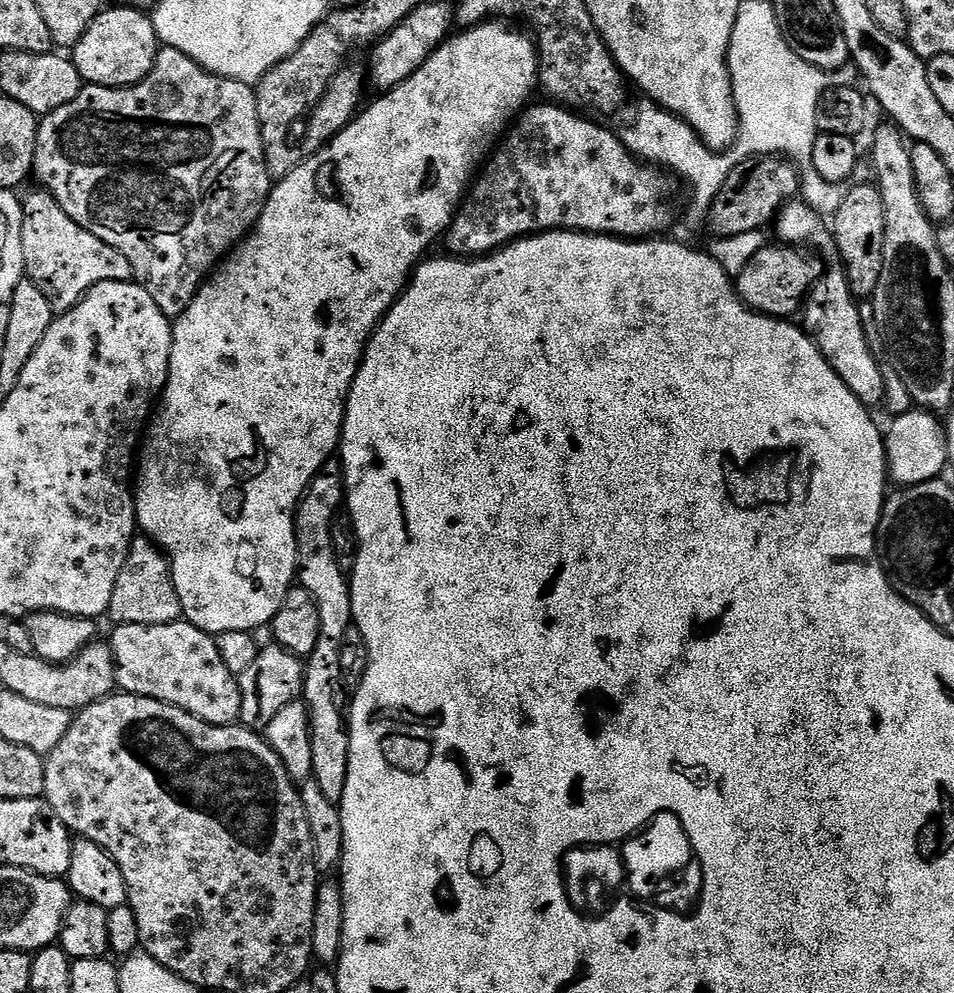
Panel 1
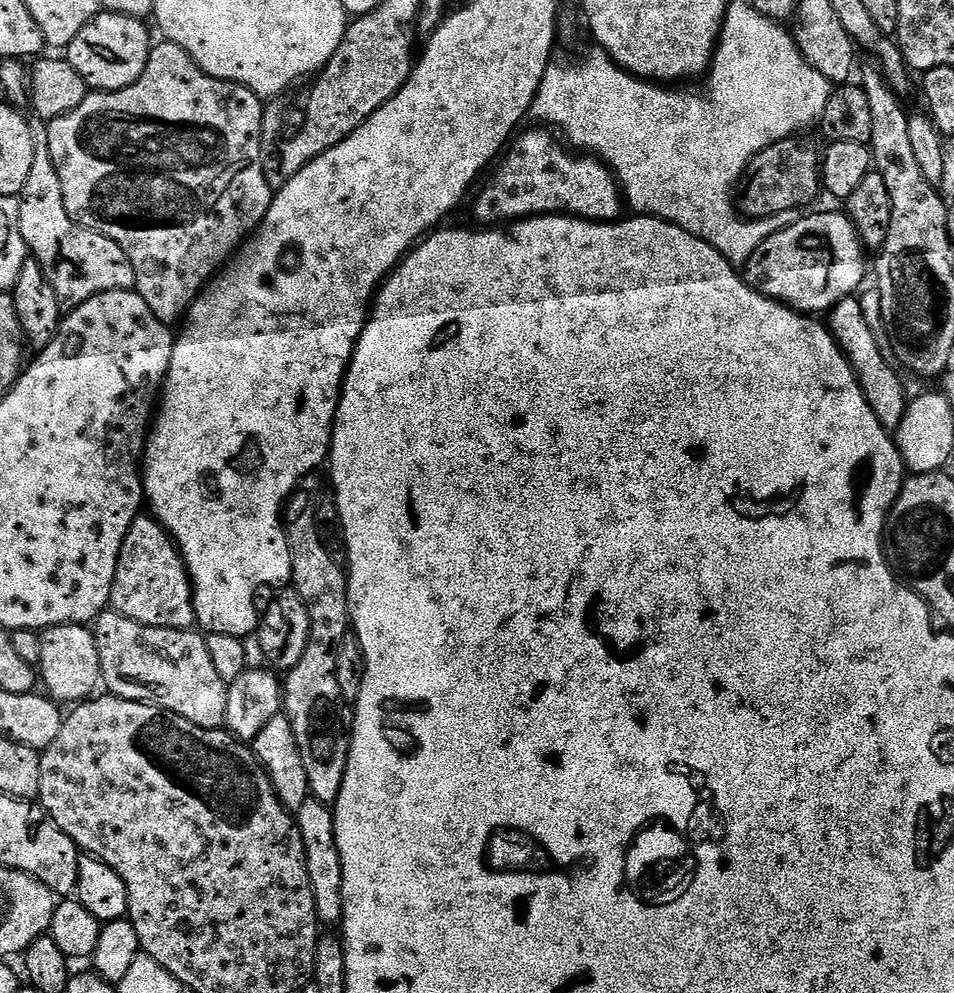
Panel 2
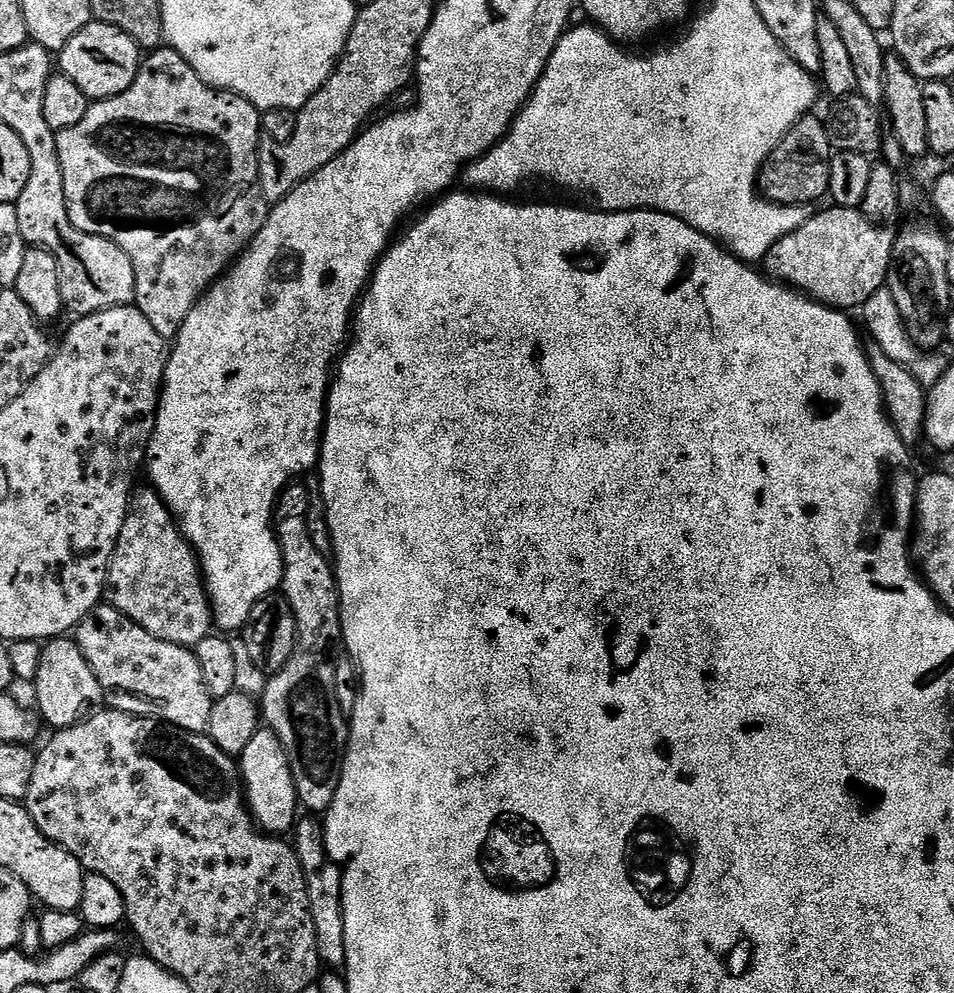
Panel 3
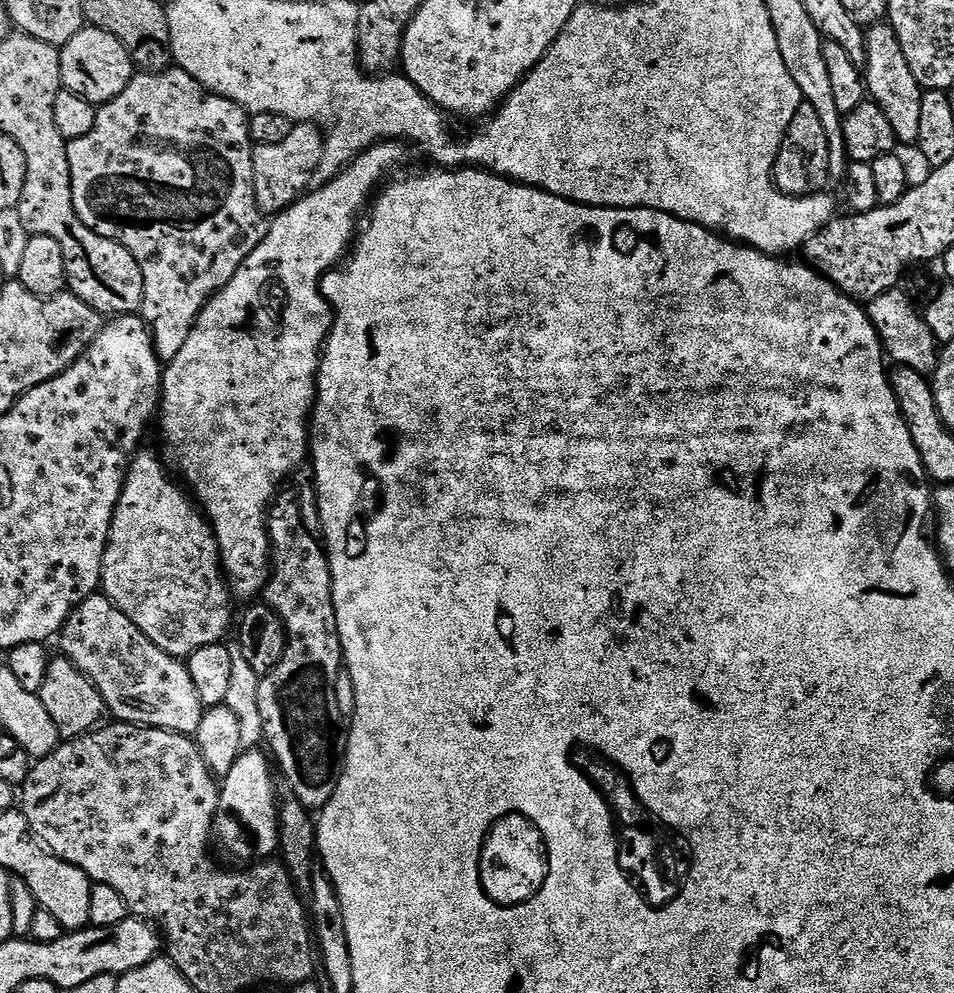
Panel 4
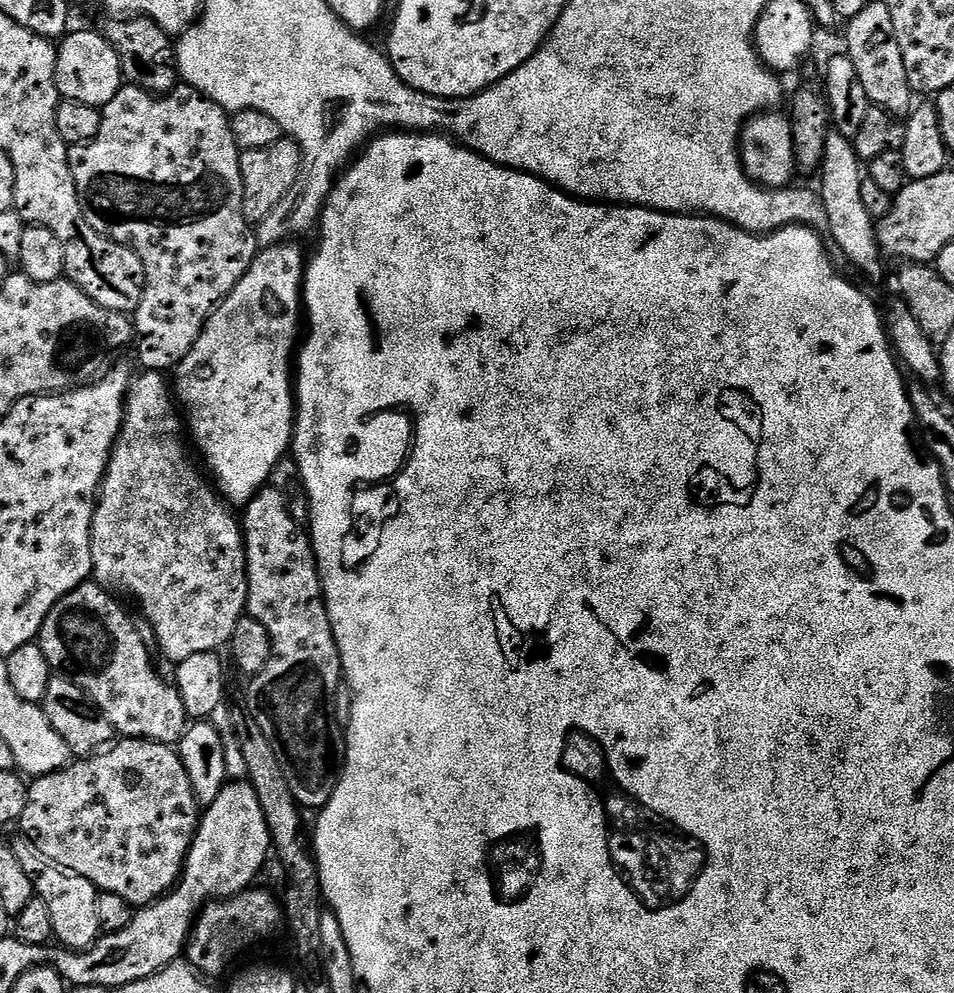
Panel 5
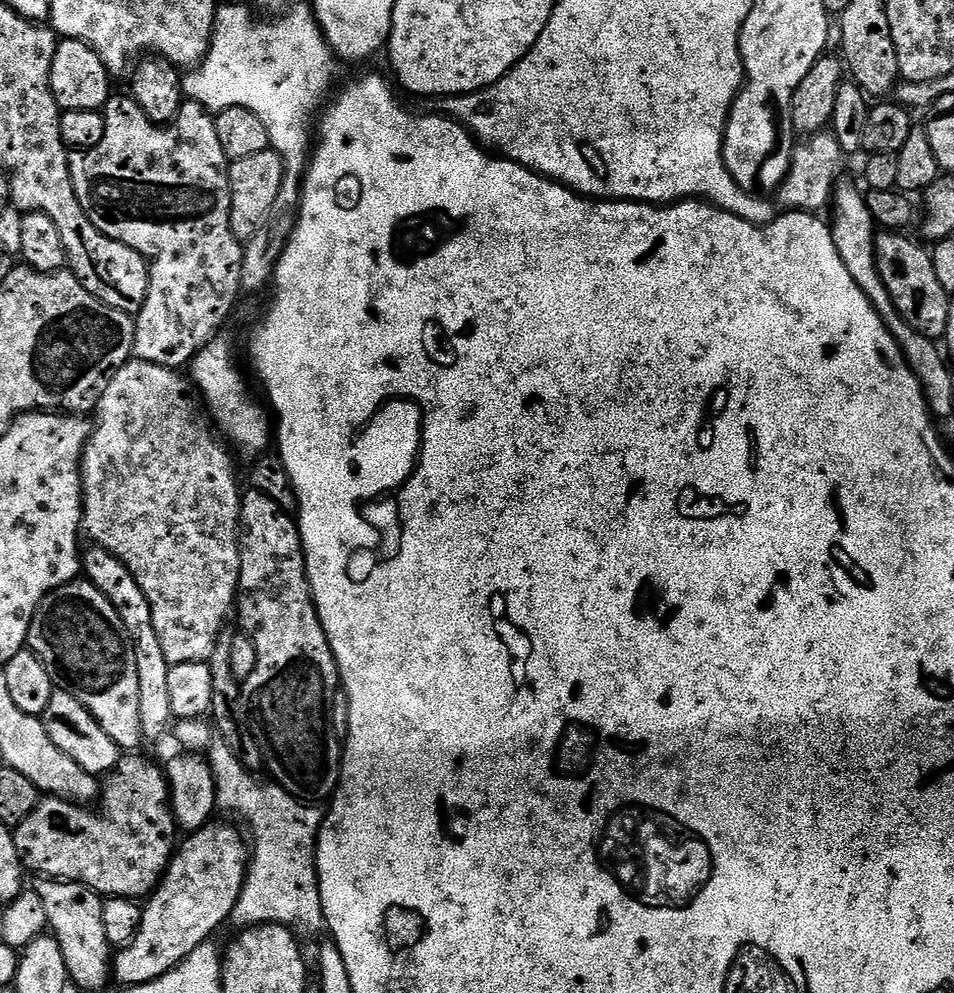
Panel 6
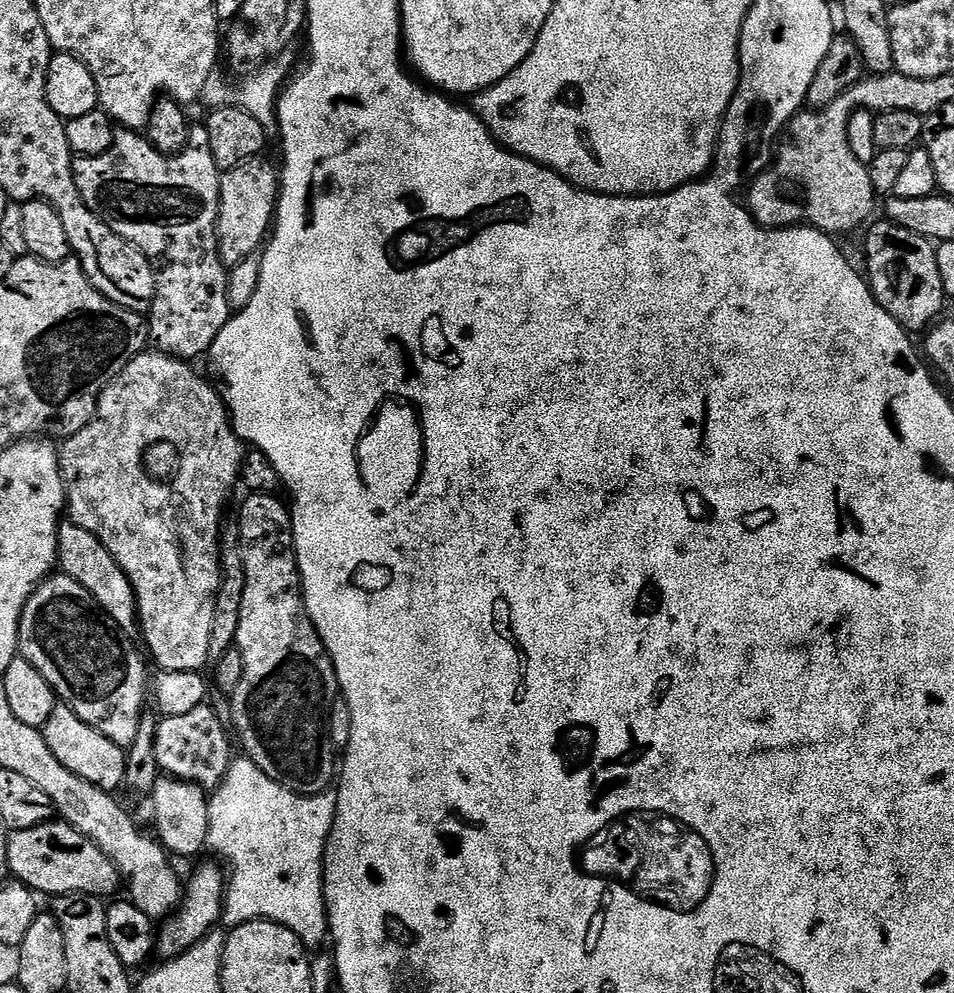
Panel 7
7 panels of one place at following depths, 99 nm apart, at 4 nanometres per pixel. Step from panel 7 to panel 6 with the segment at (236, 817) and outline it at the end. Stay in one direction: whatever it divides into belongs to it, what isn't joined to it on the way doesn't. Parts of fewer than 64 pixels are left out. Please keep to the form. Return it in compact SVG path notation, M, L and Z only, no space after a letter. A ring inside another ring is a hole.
M226 747L209 748L206 759L212 766L216 783L217 809L237 816L250 833L248 877L232 911L231 925L243 930L258 924L302 924L312 932L321 931L325 923L316 877L316 840L320 837L325 813L319 812L315 803L294 799L275 782L263 784L256 780L260 778L247 772Z

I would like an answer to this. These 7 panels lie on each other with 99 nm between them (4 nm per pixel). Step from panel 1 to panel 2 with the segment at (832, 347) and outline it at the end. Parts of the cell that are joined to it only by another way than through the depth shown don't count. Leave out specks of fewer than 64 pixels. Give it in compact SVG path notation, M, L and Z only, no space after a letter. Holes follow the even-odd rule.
M849 298L838 302L830 313L830 319L832 319L832 324L830 323L832 336L836 340L836 345L844 351L844 357L850 362L870 410L874 410L878 422L882 422L886 431L895 434L906 414L910 399L908 393L904 391L901 373L894 367L893 361L889 359L886 352L884 357L884 352L880 349L883 348L882 341L874 338L874 333L870 331L866 317L862 314L859 299Z

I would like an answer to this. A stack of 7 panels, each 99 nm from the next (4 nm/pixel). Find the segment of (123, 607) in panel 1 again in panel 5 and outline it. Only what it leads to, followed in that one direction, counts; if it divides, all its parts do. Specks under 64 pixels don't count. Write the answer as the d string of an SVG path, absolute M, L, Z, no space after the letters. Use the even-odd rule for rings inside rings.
M144 370L132 381L130 395L126 401L124 425L118 434L115 446L112 447L112 457L104 475L104 482L100 485L96 513L92 519L92 570L97 577L105 576L109 580L107 583L113 593L129 592L140 603L140 608L144 611L145 618L148 619L145 620L147 627L154 630L158 648L164 651L166 659L172 660L171 662L179 662L190 658L193 654L220 652L223 644L224 647L231 645L234 626L238 626L238 622L245 616L248 606L248 559L244 553L244 533L237 513L236 516L232 513L235 511L221 499L217 489L209 481L209 485L204 481L205 473L203 471L200 473L192 465L191 458L188 457L189 445L186 443L186 428L182 423L182 416L178 411L173 389L170 387L169 381L167 384L164 380L167 379L161 373Z

